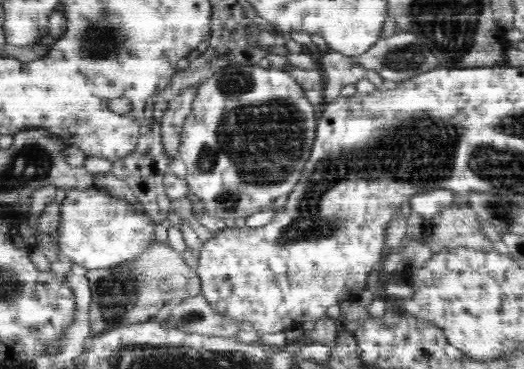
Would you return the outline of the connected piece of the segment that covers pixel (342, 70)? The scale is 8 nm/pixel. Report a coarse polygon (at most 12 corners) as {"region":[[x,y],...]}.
{"region":[[329,50],[318,61],[323,104],[343,87],[366,78],[356,58]]}

